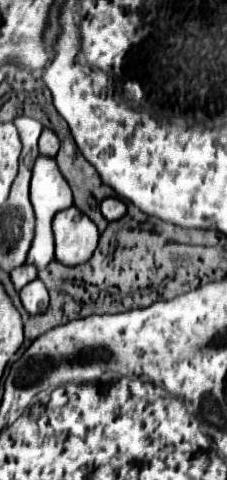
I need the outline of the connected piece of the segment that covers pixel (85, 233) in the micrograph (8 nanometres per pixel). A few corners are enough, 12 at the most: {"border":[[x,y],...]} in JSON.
{"border":[[76,206],[54,216],[58,262],[90,260],[100,234]]}

